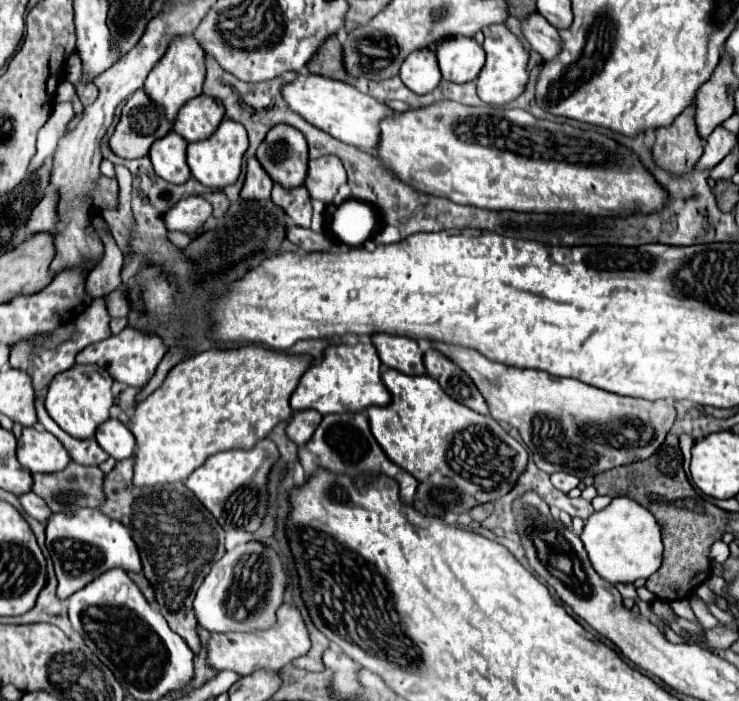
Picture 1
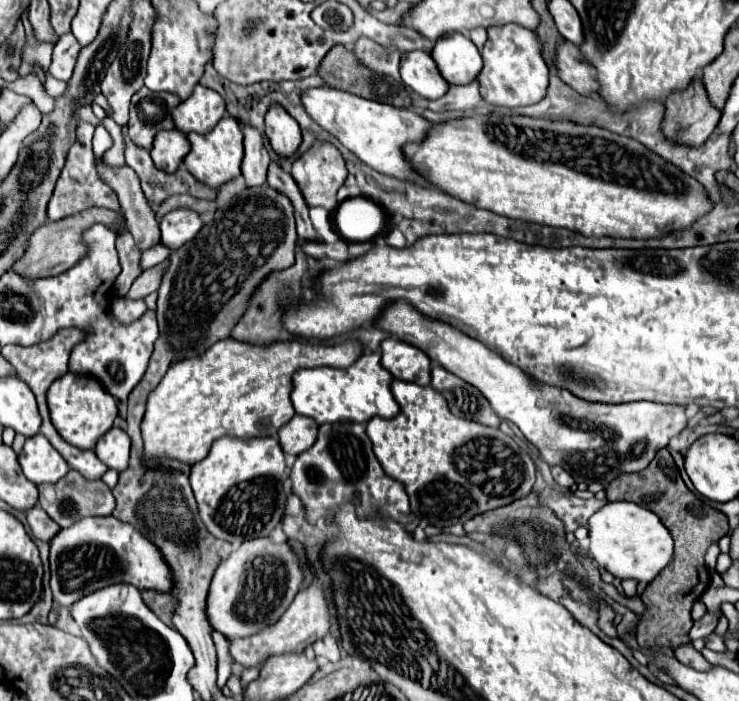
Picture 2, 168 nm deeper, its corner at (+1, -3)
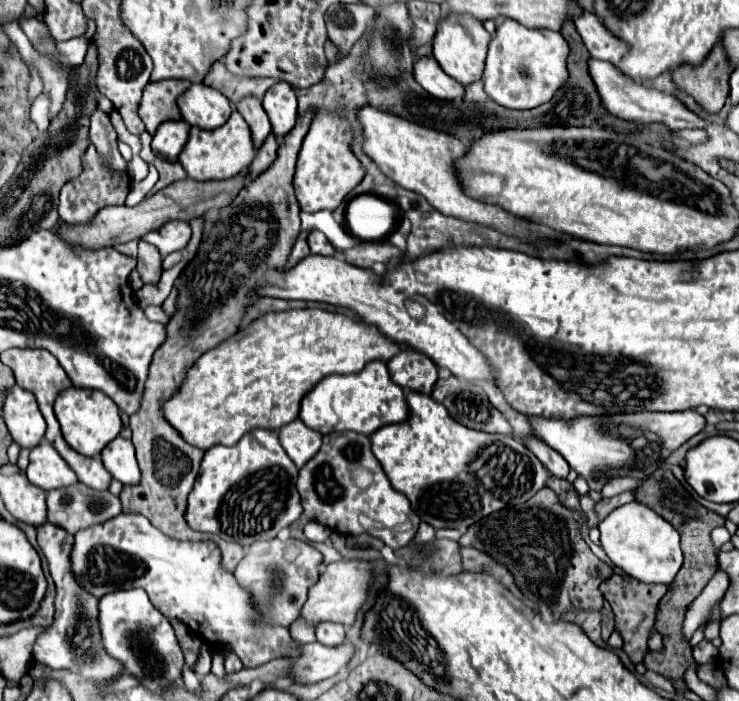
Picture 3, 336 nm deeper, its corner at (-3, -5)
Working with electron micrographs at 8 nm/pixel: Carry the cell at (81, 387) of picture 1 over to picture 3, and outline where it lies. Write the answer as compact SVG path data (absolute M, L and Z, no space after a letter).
M74 386L62 390L54 402L54 414L60 422L64 440L84 456L98 456L102 448L108 442L112 442L122 430L118 406L104 392L98 390L74 388Z

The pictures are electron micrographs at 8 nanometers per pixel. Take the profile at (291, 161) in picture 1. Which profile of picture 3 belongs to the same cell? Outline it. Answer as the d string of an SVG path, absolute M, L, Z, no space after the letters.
M278 82L268 90L264 96L264 110L272 124L272 134L276 136L278 144L284 142L284 136L296 126L298 112L296 112L296 96L292 94L292 86L288 82Z

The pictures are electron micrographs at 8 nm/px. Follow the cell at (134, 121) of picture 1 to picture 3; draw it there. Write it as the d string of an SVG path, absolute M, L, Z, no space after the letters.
M160 80L150 82L144 88L144 96L138 106L138 116L150 134L154 134L164 120L180 120L176 100L186 92L188 86L190 82L184 80Z

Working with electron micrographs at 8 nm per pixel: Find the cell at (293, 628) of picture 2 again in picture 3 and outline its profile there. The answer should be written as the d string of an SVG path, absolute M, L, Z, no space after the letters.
M340 560L326 566L326 572L320 576L320 580L310 588L308 600L302 608L302 618L310 626L318 626L320 622L336 622L344 626L352 626L356 620L358 608L366 600L366 588L372 580L372 568L366 562L356 560Z

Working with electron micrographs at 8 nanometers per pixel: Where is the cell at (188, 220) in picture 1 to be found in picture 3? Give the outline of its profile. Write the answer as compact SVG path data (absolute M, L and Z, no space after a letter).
M174 220L174 222L166 222L162 228L150 232L150 234L142 236L142 240L154 244L160 250L160 254L166 256L170 252L186 248L190 242L190 236L192 236L190 224L184 220Z

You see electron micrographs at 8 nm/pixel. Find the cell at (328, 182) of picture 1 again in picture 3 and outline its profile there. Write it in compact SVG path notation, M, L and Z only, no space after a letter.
M316 114L298 154L294 186L302 212L336 210L344 196L364 178L364 168L350 150L352 128L340 114Z

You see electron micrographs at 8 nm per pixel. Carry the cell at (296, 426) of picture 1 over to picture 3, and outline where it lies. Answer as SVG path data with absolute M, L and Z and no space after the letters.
M296 418L280 428L280 444L300 468L304 466L304 462L308 462L308 458L312 458L320 450L322 434L308 428L300 418Z

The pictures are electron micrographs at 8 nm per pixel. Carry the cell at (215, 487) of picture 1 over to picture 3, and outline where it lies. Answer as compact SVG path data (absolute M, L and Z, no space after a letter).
M252 430L234 446L218 444L204 454L192 494L188 496L186 522L192 530L232 538L240 546L272 540L302 514L296 478L298 468L280 446L278 432Z

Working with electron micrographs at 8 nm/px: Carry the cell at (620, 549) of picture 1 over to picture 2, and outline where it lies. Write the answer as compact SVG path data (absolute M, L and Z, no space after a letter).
M608 502L588 522L592 560L606 568L616 578L636 578L640 582L652 582L674 556L674 540L668 528L656 514L634 502Z

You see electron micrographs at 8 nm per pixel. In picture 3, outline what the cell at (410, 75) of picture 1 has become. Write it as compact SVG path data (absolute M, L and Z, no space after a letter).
M432 56L416 58L414 62L414 78L424 90L440 100L454 100L464 96L464 86L450 78L440 64Z

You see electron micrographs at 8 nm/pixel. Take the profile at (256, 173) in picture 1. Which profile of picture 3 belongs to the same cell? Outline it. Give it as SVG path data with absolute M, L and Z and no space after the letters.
M242 98L238 104L236 104L236 110L244 116L244 120L248 122L250 126L250 132L252 132L252 140L254 140L254 150L258 152L260 146L264 144L264 140L270 136L270 122L268 122L268 116L262 108L262 102L256 100L256 98Z

